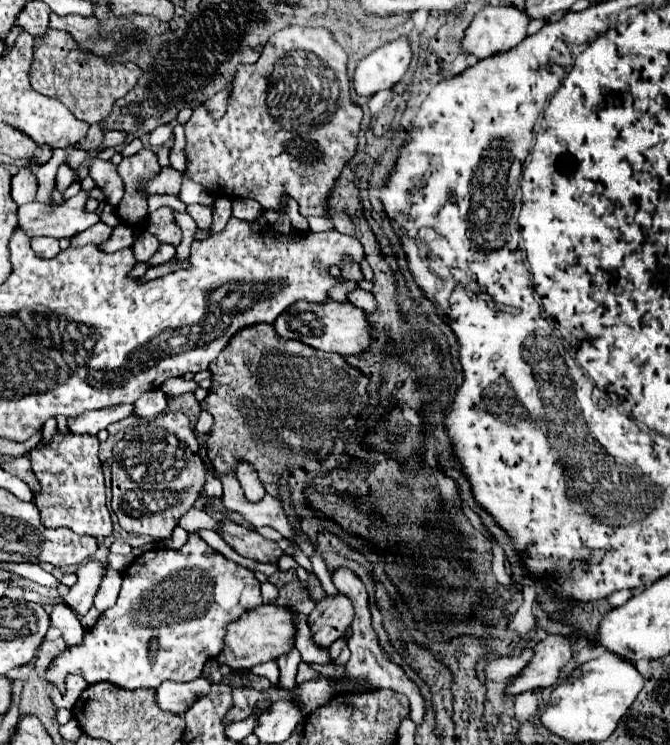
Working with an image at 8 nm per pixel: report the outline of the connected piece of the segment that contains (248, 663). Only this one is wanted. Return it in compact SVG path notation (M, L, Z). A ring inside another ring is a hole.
M259 605L227 625L225 647L215 659L219 665L225 665L233 671L249 671L253 665L277 659L279 655L287 653L291 641L295 641L295 633L297 629L293 625L293 615L289 609L277 605Z

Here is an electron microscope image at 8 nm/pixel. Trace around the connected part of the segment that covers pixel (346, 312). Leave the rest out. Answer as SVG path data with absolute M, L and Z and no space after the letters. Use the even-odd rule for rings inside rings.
M329 299L325 305L321 303L307 303L307 301L297 301L289 305L273 323L275 331L285 337L285 339L295 339L301 341L313 349L319 351L329 351L337 355L359 355L363 349L371 345L371 331L365 321L365 311L357 309L349 301L333 301Z

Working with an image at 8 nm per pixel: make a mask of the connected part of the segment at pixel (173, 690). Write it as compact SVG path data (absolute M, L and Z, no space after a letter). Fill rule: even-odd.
M199 677L189 683L175 685L173 681L165 681L157 687L155 701L161 711L173 713L173 715L185 715L187 709L199 699L209 693L211 683L205 677Z

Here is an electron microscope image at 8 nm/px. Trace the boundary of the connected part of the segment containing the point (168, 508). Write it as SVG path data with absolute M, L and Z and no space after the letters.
M169 411L169 415L157 415L151 421L143 421L139 427L127 429L125 439L113 447L113 459L111 507L125 531L165 539L173 533L173 529L179 525L179 519L203 493L205 465L197 451L197 439L191 421L181 411Z

